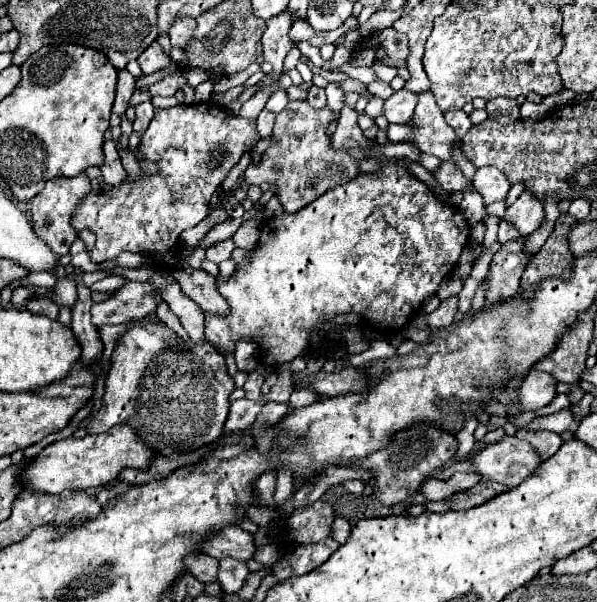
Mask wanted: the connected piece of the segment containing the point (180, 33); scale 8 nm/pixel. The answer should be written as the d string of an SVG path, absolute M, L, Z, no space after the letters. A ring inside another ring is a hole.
M176 19L170 27L170 41L172 41L172 47L188 47L194 39L194 31L196 31L196 21L194 19Z

